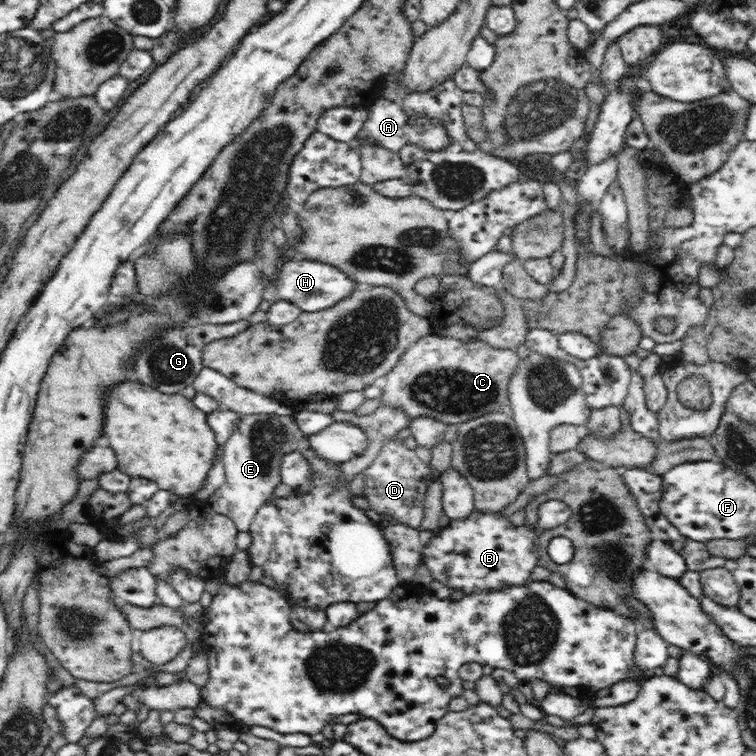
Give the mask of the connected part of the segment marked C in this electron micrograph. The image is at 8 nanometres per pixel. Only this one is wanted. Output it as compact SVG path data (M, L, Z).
M433 332L410 344L396 366L385 375L386 385L381 392L381 404L403 410L410 419L430 416L447 425L459 425L510 405L508 382L516 366L520 366L520 357L514 350L496 349L483 340L463 343L460 339Z

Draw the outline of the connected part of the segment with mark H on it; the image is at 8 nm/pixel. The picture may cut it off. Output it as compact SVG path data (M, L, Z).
M302 259L284 260L282 265L284 265L284 268L282 268L278 282L274 286L274 296L280 301L292 302L306 313L334 306L342 299L348 299L354 290L359 288L356 282L352 282L352 278L340 274L340 270L336 270L336 266Z

